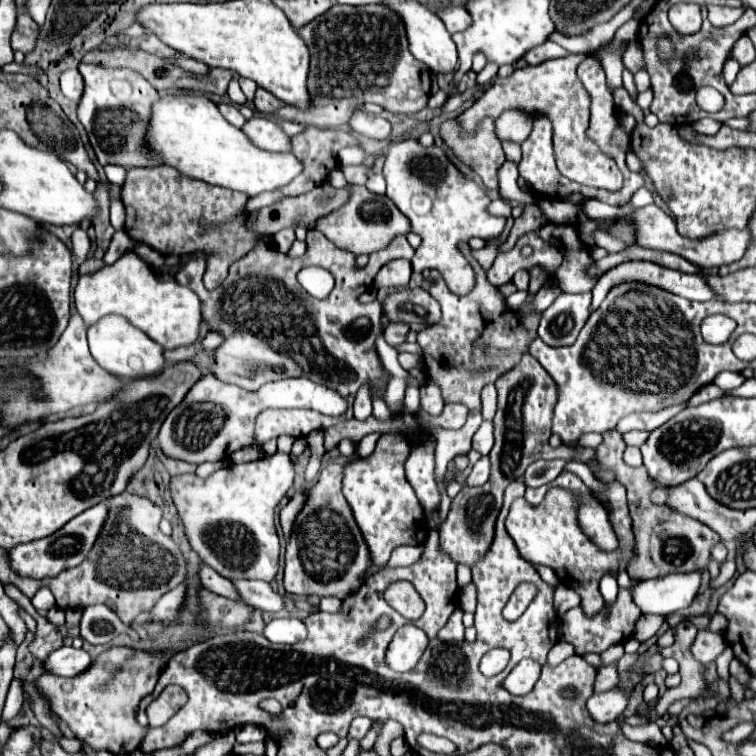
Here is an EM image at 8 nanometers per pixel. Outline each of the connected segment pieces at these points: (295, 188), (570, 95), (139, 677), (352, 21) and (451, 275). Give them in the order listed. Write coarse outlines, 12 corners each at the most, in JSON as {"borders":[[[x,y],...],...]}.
{"borders":[[[304,130],[292,154],[304,172],[282,192],[300,196],[328,180],[338,150],[356,146],[342,130]],[[586,54],[496,80],[464,114],[472,132],[508,108],[548,114],[562,176],[620,190],[622,172],[590,142]],[[110,648],[82,674],[44,674],[50,708],[86,744],[134,752],[138,702],[166,656]],[[334,4],[298,30],[312,108],[274,116],[342,128],[366,102],[416,114],[428,68],[402,18]],[[392,142],[386,196],[422,244],[416,274],[454,294],[474,272],[460,242],[496,238],[486,188],[436,144]]]}

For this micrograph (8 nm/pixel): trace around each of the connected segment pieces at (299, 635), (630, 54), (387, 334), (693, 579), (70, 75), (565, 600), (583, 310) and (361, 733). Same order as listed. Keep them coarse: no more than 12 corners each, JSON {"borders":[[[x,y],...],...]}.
{"borders":[[[276,618],[264,636],[276,644],[306,640],[306,626],[298,618]],[[632,40],[622,58],[632,74],[646,70],[642,46]],[[390,322],[384,338],[392,348],[406,342],[408,326]],[[621,561],[617,582],[642,614],[668,616],[692,604],[702,572],[632,584]],[[78,70],[60,76],[62,94],[80,100],[84,82]],[[558,584],[554,606],[558,614],[576,608],[582,598],[572,588]],[[562,292],[542,312],[538,336],[570,346],[590,316],[590,292]],[[354,718],[350,738],[362,740],[370,728],[370,718]]]}

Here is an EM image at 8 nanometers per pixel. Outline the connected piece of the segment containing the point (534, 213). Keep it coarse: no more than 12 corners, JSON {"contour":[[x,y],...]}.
{"contour":[[536,203],[526,206],[514,220],[510,236],[498,252],[513,248],[522,234],[548,220]]}

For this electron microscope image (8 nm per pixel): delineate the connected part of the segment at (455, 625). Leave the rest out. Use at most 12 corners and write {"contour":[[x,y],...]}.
{"contour":[[460,608],[454,610],[448,624],[438,632],[444,642],[462,642],[464,624]]}

